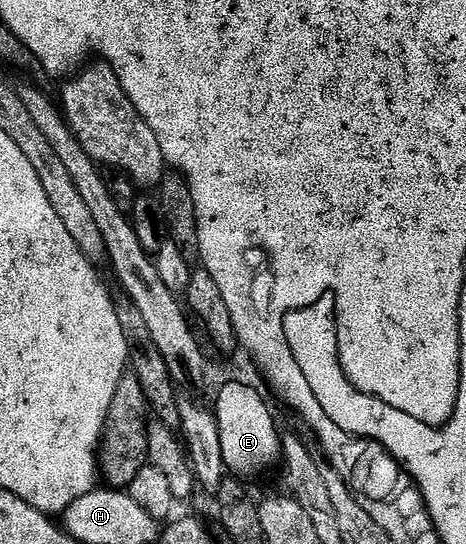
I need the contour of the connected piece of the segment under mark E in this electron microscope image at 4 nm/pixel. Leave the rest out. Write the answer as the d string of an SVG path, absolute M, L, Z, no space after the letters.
M232 380L220 388L214 403L218 422L218 438L222 438L224 467L233 477L256 476L282 460L282 432L276 429L276 420L266 401L256 388Z

